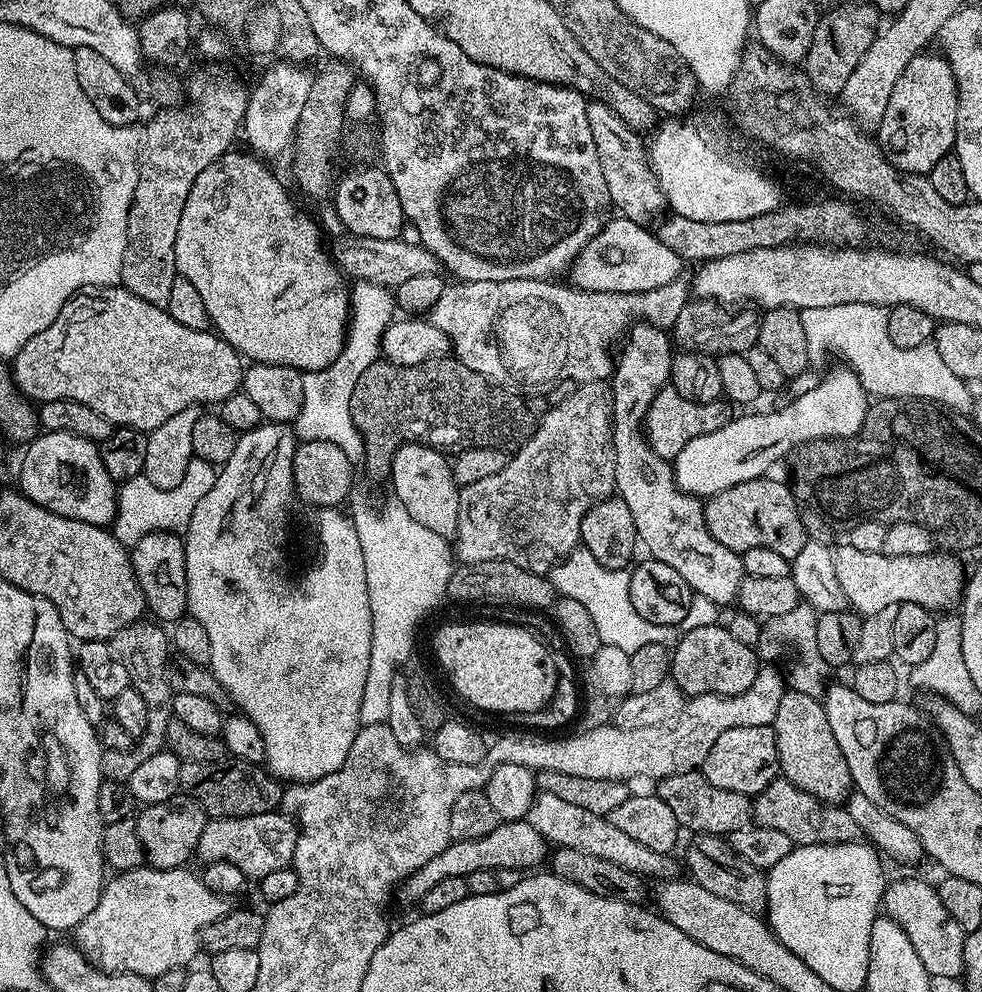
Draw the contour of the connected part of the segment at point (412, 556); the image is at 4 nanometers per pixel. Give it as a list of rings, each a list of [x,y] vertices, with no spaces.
[[[359,490],[350,496],[350,519],[354,530],[358,530],[358,542],[362,542],[362,558],[366,558],[366,586],[370,594],[370,614],[372,615],[372,645],[370,646],[370,670],[366,674],[366,690],[362,690],[360,707],[361,725],[383,724],[390,714],[390,690],[398,679],[396,672],[400,663],[412,652],[412,643],[416,640],[416,627],[420,619],[431,608],[436,608],[448,594],[448,583],[454,571],[454,560],[447,539],[434,530],[426,530],[422,522],[414,522],[410,514],[400,504],[389,502],[379,508],[370,497]]]

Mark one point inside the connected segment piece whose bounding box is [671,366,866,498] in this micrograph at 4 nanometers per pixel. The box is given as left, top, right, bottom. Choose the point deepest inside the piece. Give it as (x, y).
(741, 450)

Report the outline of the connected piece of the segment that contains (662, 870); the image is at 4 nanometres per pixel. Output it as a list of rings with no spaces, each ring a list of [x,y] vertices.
[[[537,791],[526,819],[530,826],[534,826],[534,830],[538,830],[538,834],[542,834],[542,838],[547,840],[549,845],[582,850],[585,854],[607,858],[609,862],[626,866],[626,870],[637,872],[643,878],[656,876],[657,881],[662,881],[673,879],[677,875],[676,864],[671,860],[673,857],[669,853],[641,846],[640,843],[634,842],[634,838],[629,838],[622,830],[618,830],[618,826],[614,826],[614,822],[610,822],[607,816],[590,814],[590,810],[582,810],[554,794]]]

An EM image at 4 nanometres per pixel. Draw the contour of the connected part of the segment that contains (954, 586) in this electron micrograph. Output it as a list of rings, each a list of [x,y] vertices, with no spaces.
[[[840,542],[832,548],[834,571],[838,582],[842,585],[842,594],[846,594],[849,605],[861,617],[878,614],[878,610],[886,610],[888,604],[917,604],[933,610],[952,610],[961,603],[966,583],[966,568],[955,560],[955,555],[944,550],[933,550],[925,556],[886,556],[883,552],[863,552],[846,542]]]

